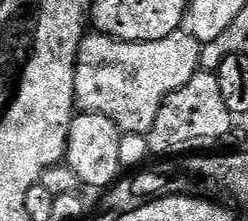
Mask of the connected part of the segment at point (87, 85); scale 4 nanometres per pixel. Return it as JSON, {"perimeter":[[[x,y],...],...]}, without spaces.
{"perimeter":[[[181,31],[155,41],[116,41],[104,33],[91,32],[78,48],[77,108],[84,113],[108,115],[123,133],[147,134],[160,115],[164,99],[199,72],[202,46],[203,42]]]}

